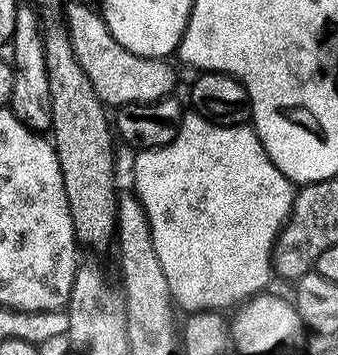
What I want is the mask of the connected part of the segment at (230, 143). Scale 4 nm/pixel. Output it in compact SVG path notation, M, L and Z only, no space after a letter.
M197 112L183 113L178 123L178 135L175 136L167 146L157 146L154 150L139 150L133 155L134 158L134 190L142 210L146 214L146 223L150 225L150 235L152 244L156 248L156 256L160 256L160 264L169 268L168 273L171 279L184 280L194 270L197 274L207 274L212 283L212 307L225 308L235 304L241 304L254 297L255 294L263 293L266 286L274 278L274 268L272 265L272 253L274 241L278 238L279 231L286 222L286 217L290 214L290 209L294 203L296 193L295 183L284 177L272 164L272 160L266 154L262 142L258 139L258 133L249 125L241 126L215 126L214 123L203 118Z

